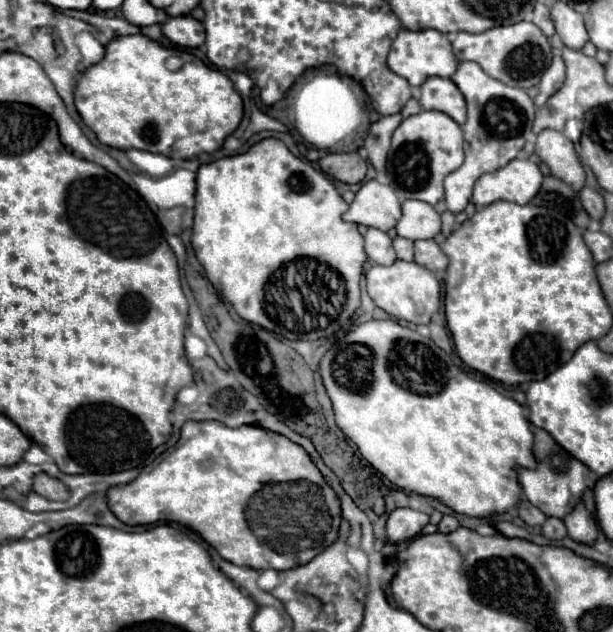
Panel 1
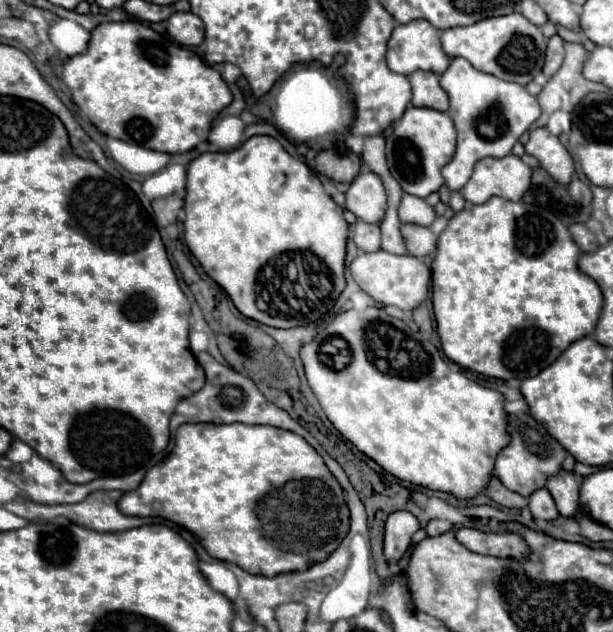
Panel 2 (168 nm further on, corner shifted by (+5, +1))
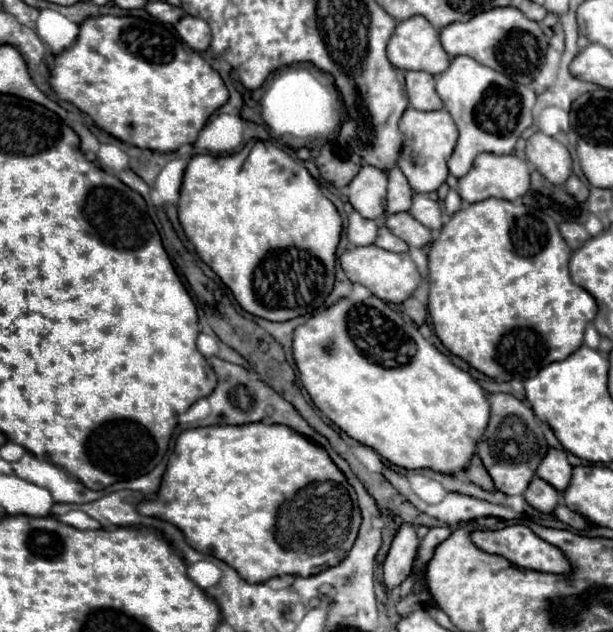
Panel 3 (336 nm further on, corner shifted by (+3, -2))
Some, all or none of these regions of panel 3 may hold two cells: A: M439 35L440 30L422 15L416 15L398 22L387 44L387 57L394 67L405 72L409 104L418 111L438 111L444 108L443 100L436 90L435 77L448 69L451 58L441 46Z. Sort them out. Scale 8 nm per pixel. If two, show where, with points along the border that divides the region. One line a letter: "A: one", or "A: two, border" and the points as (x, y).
A: two, border (405, 72), (407, 70), (422, 70), (429, 72), (434, 77)

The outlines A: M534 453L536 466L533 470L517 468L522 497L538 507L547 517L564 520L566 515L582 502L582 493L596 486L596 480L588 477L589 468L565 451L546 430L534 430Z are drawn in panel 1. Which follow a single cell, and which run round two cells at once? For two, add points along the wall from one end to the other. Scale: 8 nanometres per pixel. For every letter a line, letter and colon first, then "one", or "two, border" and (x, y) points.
A: one

